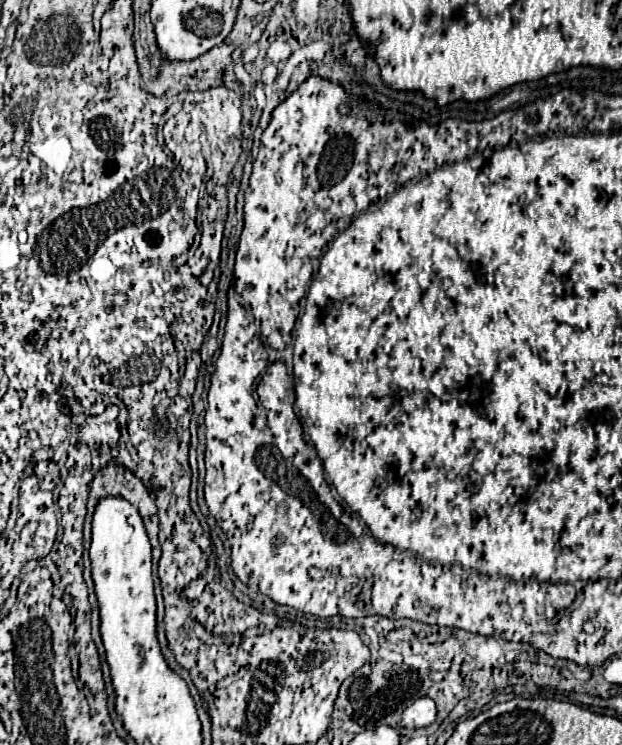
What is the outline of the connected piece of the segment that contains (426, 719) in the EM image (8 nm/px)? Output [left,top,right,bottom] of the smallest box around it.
[401,696,435,728]

